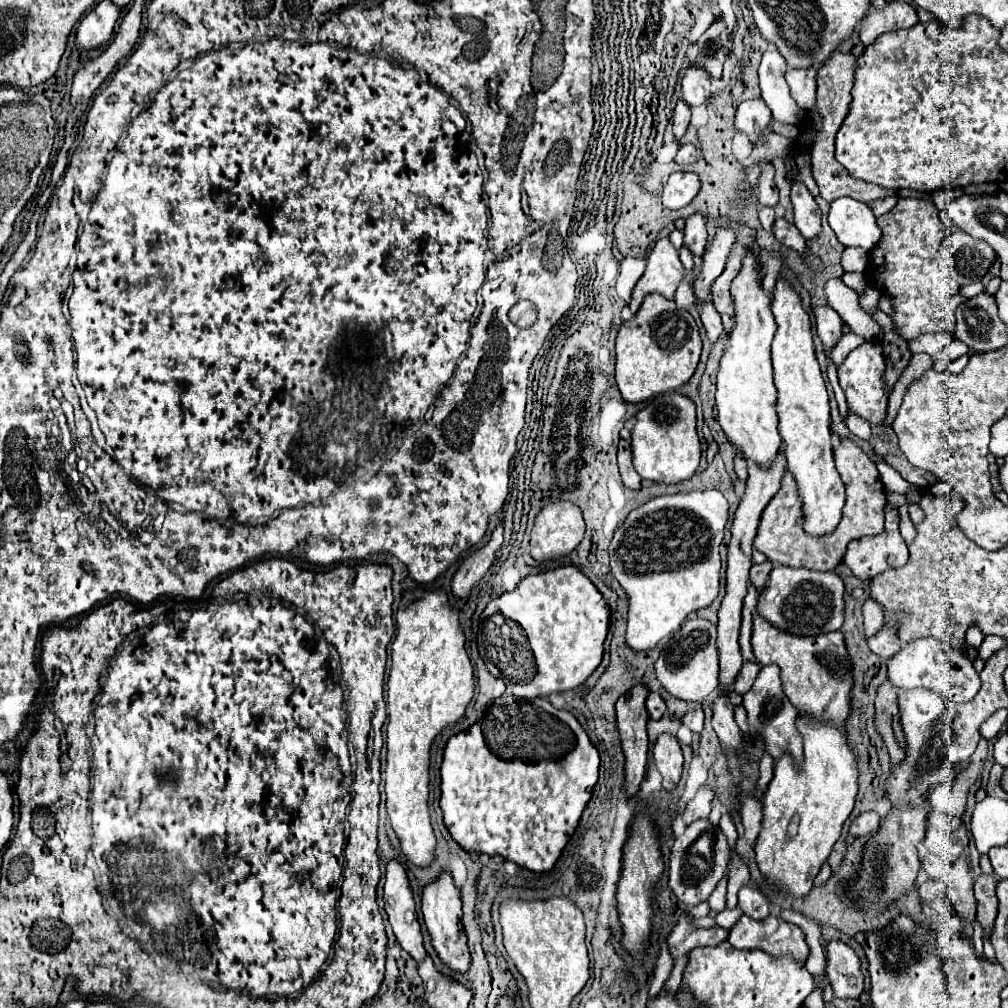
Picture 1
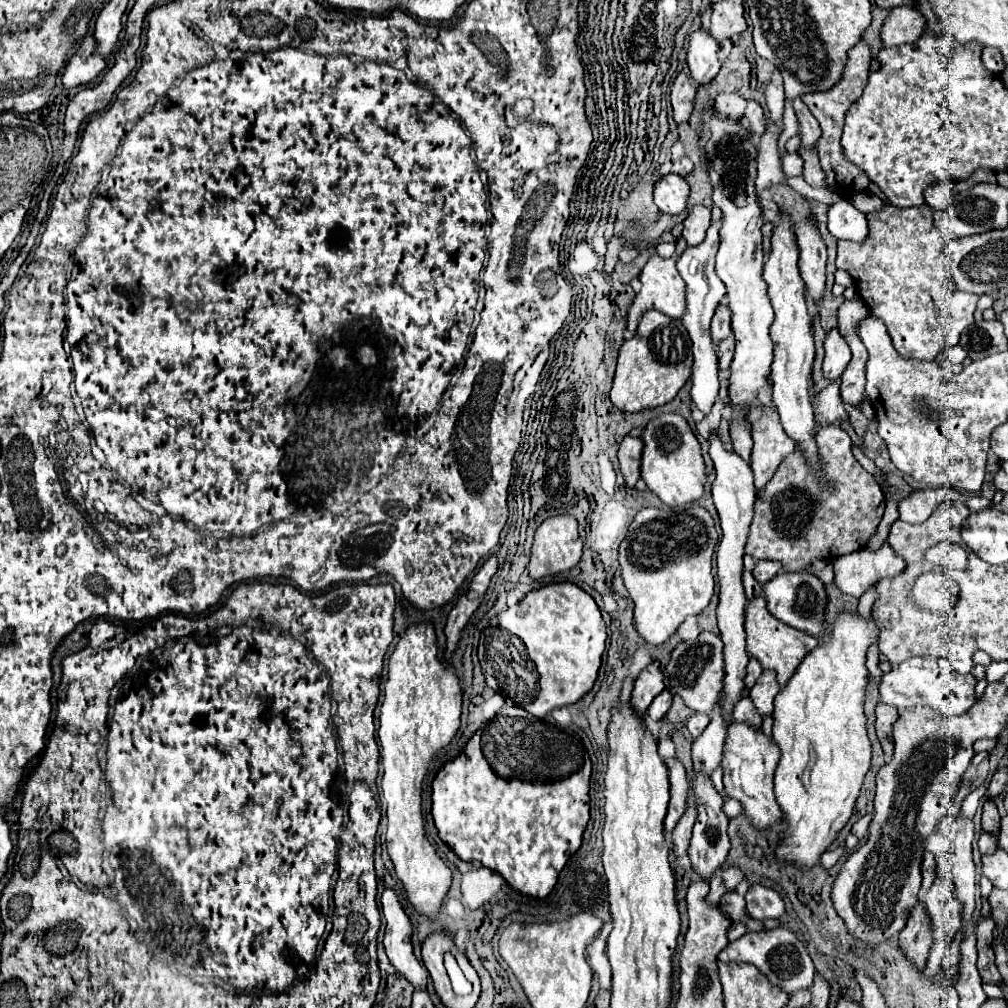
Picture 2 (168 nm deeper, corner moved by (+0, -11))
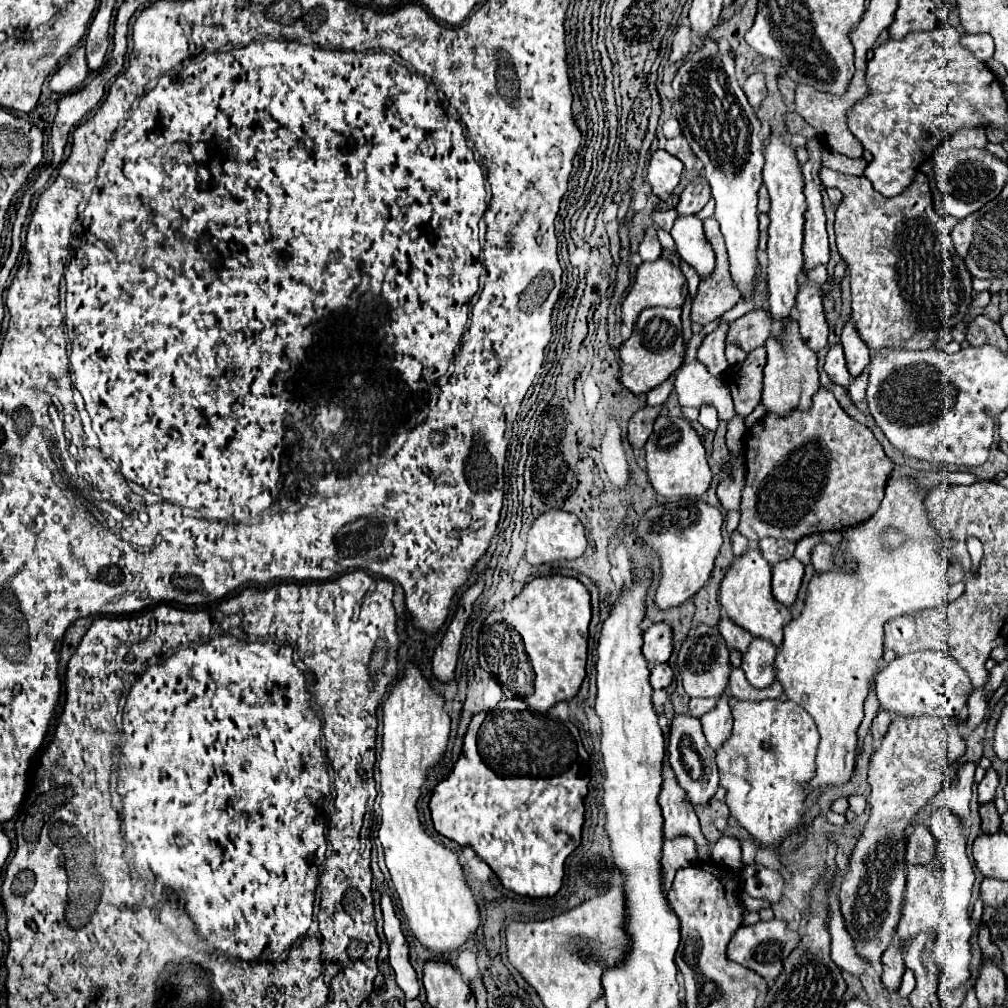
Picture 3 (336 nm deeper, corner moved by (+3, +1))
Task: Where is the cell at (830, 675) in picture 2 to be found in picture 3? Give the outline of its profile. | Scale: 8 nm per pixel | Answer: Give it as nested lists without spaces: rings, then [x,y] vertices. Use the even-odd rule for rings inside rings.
[[[907,477],[889,481],[879,511],[865,523],[843,531],[843,537],[847,539],[847,543],[843,543],[843,551],[859,563],[857,571],[853,575],[819,573],[819,577],[809,583],[801,617],[793,619],[785,627],[783,647],[779,649],[775,659],[777,681],[783,685],[787,699],[801,705],[815,719],[821,735],[815,759],[815,777],[803,785],[807,793],[821,793],[823,787],[841,787],[853,777],[857,761],[857,729],[863,721],[863,701],[869,693],[869,681],[877,671],[877,661],[883,655],[883,625],[893,617],[951,603],[965,589],[963,583],[947,581],[945,571],[949,567],[949,561],[943,557],[943,553],[947,551],[949,541],[945,537],[939,537],[939,533],[931,529],[929,519],[925,517],[923,499],[917,497],[917,489],[919,485],[911,483]],[[889,525],[899,529],[907,537],[903,547],[895,551],[885,551],[881,545],[881,531]]]

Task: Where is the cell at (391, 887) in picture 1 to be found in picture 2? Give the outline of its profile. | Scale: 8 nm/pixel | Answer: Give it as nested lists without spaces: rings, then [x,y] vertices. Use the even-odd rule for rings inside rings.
[[[386,889],[380,901],[382,901],[382,913],[386,917],[386,935],[382,943],[388,959],[394,965],[394,969],[402,977],[406,977],[406,981],[412,983],[414,989],[424,989],[428,981],[428,971],[414,957],[412,943],[410,943],[410,935],[412,935],[410,919],[404,913],[392,889]]]

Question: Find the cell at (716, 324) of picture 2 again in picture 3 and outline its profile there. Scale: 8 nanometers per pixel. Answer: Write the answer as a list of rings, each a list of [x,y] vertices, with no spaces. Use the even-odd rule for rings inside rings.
[[[721,323],[715,331],[711,331],[701,347],[699,347],[699,361],[711,371],[711,375],[725,377],[723,371],[727,371],[727,359],[725,359],[725,333],[727,333],[727,323]]]

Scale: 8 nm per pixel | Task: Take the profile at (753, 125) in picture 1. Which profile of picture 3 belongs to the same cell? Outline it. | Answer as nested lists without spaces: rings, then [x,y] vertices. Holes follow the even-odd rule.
[[[755,73],[755,75],[749,75],[747,81],[743,83],[743,91],[751,103],[753,109],[757,109],[761,105],[761,101],[765,99],[767,95],[767,87],[765,87],[765,77],[761,73]]]

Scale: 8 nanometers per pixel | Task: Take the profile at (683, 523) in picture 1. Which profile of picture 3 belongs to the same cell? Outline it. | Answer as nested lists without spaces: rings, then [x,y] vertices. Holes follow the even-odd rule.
[[[683,497],[673,503],[653,505],[637,523],[637,539],[657,551],[661,563],[661,579],[655,591],[655,605],[661,611],[679,607],[691,599],[711,577],[715,555],[723,543],[721,539],[721,511],[697,497]]]

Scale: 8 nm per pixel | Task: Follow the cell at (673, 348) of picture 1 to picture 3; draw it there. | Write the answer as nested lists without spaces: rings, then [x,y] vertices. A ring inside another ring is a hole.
[[[649,307],[639,313],[635,329],[627,341],[619,347],[619,359],[633,367],[629,373],[621,373],[619,381],[631,393],[649,393],[667,381],[685,359],[685,343],[683,343],[683,327],[681,327],[681,309],[667,307]]]

